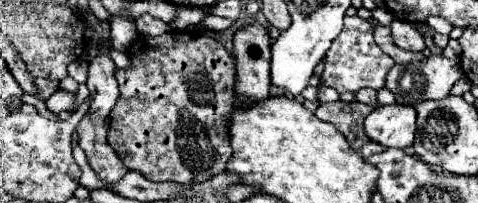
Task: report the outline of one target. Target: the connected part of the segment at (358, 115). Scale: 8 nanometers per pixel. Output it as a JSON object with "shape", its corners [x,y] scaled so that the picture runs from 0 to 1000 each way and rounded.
{"shape":[[[684,502],[667,512],[663,532],[663,581],[676,601],[692,601],[730,700],[730,719],[751,749],[764,700],[772,700],[764,640],[759,640],[759,591],[764,571],[780,542],[780,522],[755,512],[755,502]]]}

